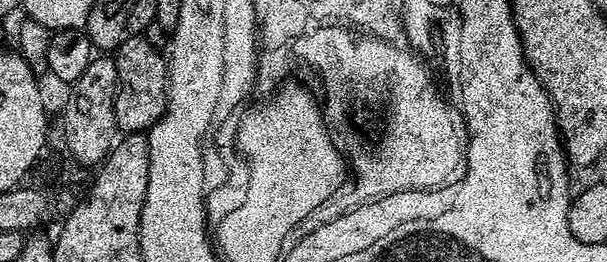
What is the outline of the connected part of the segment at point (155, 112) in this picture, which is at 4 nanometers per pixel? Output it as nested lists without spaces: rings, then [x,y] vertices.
[[[126,35],[115,53],[117,61],[117,93],[115,94],[115,122],[122,133],[144,133],[153,127],[153,123],[165,113],[165,104],[169,100],[169,70],[166,57],[149,41],[148,35]]]

